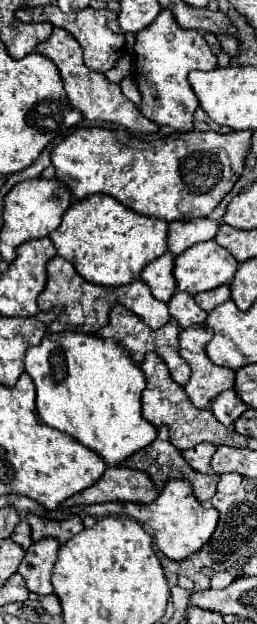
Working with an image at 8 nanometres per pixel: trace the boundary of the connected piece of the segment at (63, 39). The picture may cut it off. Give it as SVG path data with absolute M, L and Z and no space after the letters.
M53 28L53 34L41 42L37 48L35 48L39 54L45 54L47 58L51 58L61 74L61 82L63 82L63 88L67 92L67 98L69 98L69 104L75 106L83 118L87 120L103 120L103 122L115 122L115 124L121 124L123 128L131 130L131 132L139 132L139 134L155 134L159 130L157 124L149 122L139 110L137 106L127 100L123 94L121 94L121 88L113 82L109 82L103 74L99 72L91 72L85 64L83 64L83 52L81 52L81 46L79 42L65 30L61 28Z

